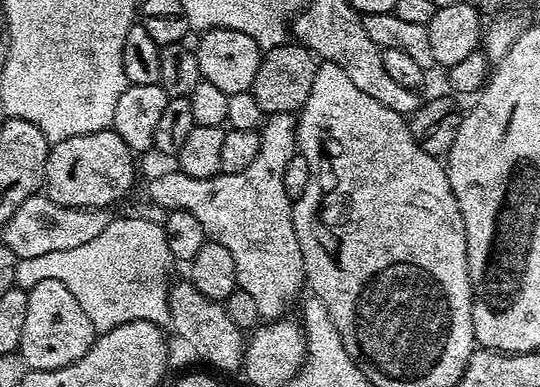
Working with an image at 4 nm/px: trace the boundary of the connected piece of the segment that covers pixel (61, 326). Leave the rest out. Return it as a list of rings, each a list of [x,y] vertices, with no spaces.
[[[43,279],[28,291],[30,305],[26,309],[26,325],[22,329],[20,352],[26,357],[26,365],[33,371],[53,371],[62,369],[74,361],[78,361],[90,349],[98,332],[86,317],[82,305],[62,285],[62,281]]]

